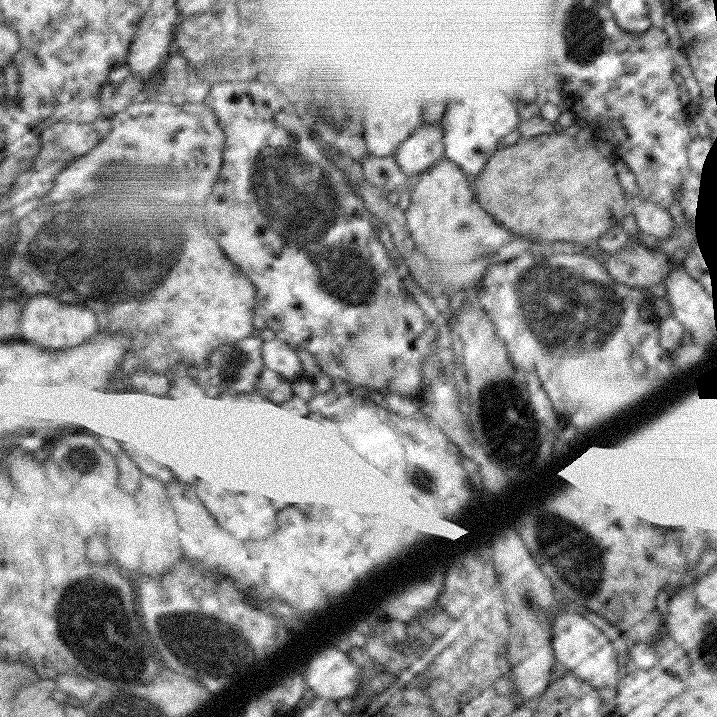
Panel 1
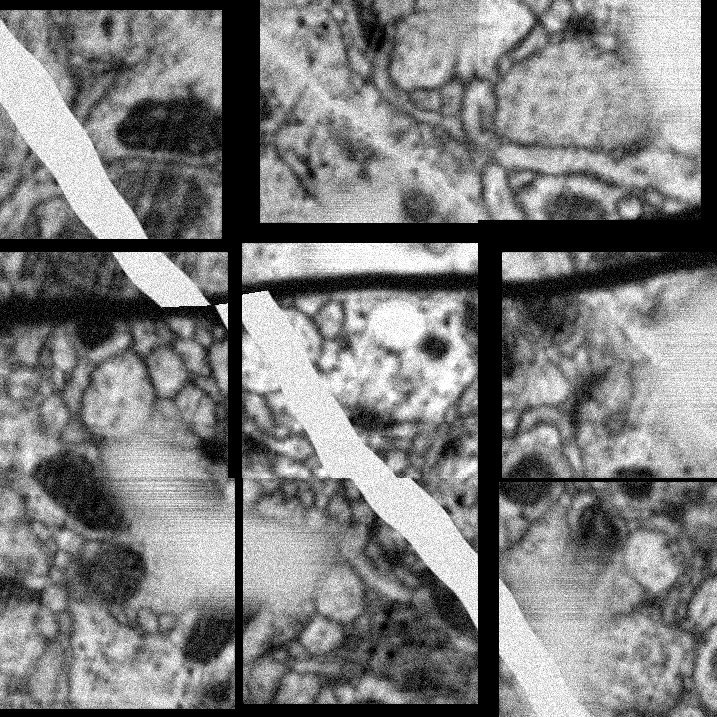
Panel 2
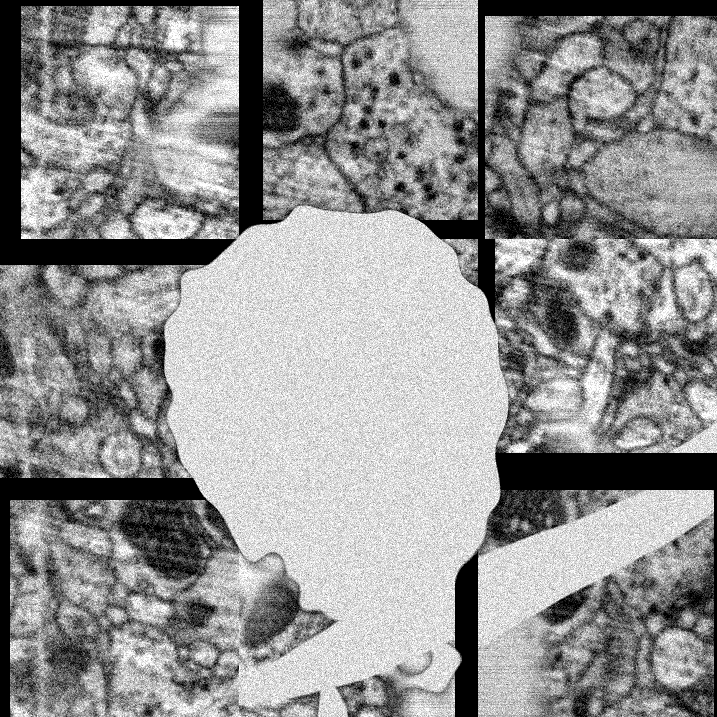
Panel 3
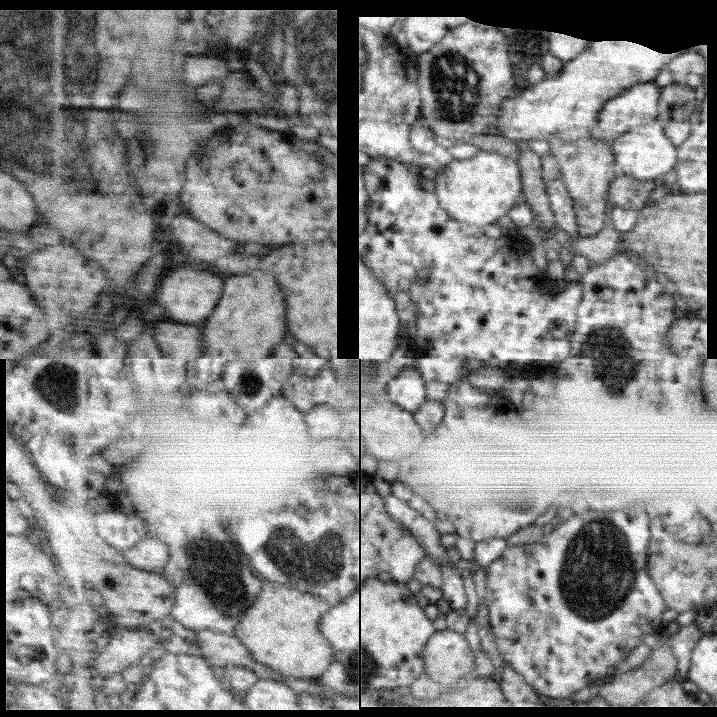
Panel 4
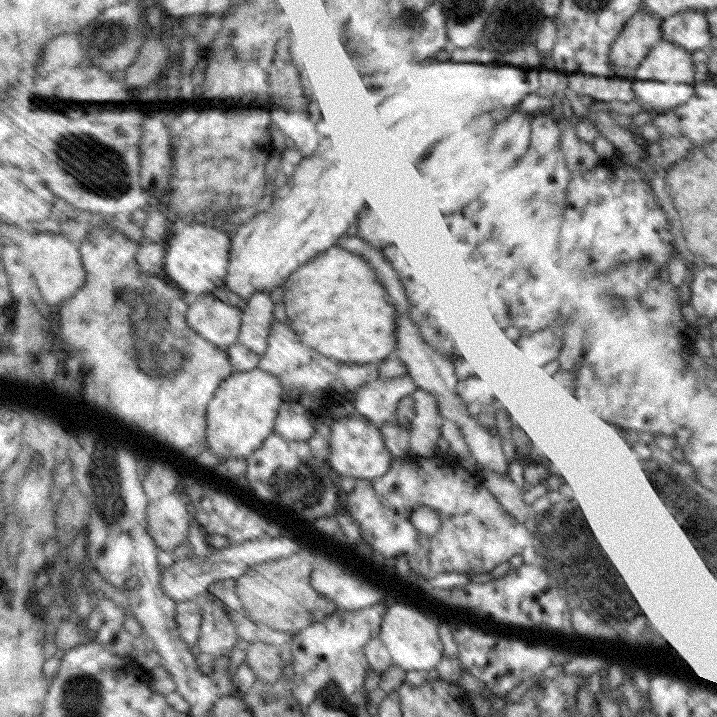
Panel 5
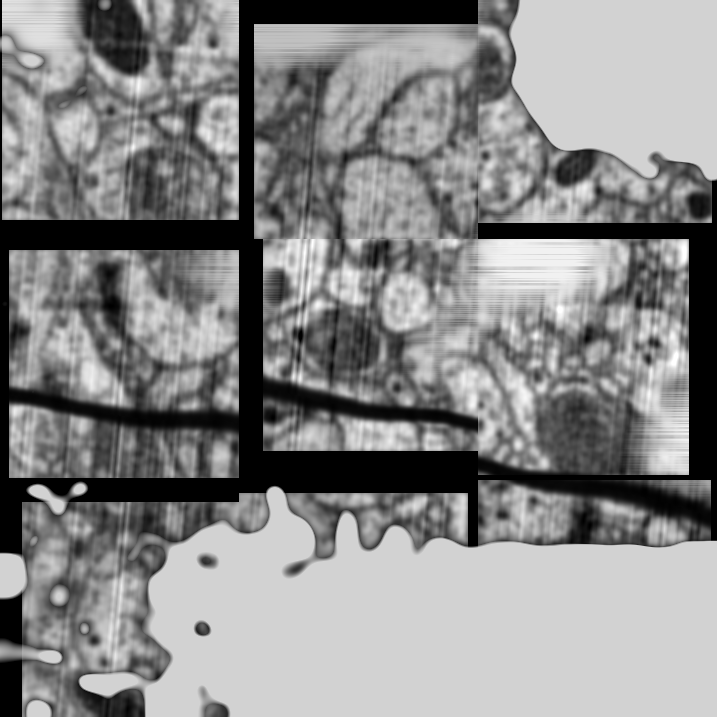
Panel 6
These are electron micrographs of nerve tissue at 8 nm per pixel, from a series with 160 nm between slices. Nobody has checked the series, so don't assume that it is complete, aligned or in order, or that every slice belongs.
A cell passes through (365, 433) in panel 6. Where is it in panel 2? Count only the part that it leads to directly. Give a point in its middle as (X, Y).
(122, 691)

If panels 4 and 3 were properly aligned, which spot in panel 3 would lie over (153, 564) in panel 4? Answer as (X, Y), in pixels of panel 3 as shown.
(114, 539)

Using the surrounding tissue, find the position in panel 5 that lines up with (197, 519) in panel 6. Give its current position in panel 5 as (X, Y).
(178, 594)

